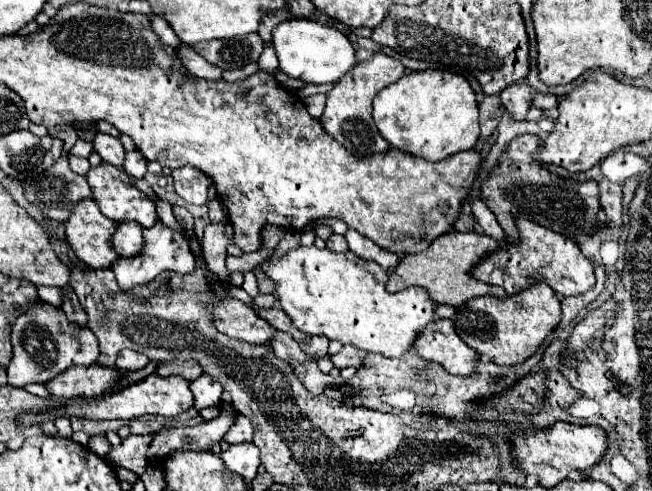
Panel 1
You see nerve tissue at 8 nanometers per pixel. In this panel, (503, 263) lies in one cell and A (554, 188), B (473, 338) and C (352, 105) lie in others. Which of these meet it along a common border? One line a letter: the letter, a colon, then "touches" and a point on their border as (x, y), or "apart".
A: touches (538, 224)
B: touches (532, 285)
C: apart

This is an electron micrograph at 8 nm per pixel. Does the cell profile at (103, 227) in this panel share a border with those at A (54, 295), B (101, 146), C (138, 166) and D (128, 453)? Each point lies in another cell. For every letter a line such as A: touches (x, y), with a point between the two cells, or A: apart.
A: apart
B: apart
C: apart
D: apart

